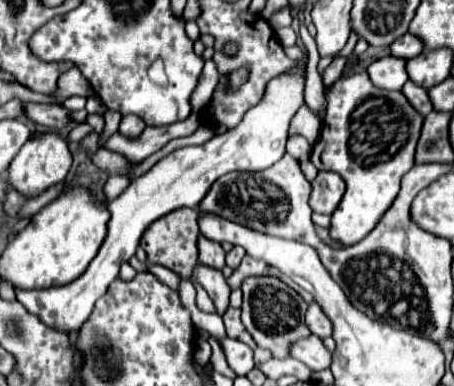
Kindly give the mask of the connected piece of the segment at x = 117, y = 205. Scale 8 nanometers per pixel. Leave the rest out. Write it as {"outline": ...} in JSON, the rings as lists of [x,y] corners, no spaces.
{"outline":[[[308,55],[298,59],[294,67],[284,71],[282,75],[268,81],[266,91],[258,105],[246,111],[244,119],[228,129],[226,133],[212,137],[210,141],[196,145],[196,147],[182,147],[172,151],[168,157],[160,159],[150,171],[130,181],[130,185],[122,191],[120,197],[116,197],[110,205],[110,221],[108,221],[108,235],[94,257],[94,261],[88,265],[88,269],[72,283],[62,287],[50,287],[50,289],[34,289],[34,291],[16,291],[18,301],[44,325],[50,329],[62,331],[66,335],[72,335],[80,329],[80,325],[88,319],[88,315],[94,309],[94,303],[102,293],[106,293],[110,281],[118,277],[120,263],[128,261],[138,243],[142,233],[150,223],[154,223],[158,217],[178,209],[178,207],[196,207],[198,201],[208,193],[210,185],[230,173],[230,171],[260,171],[274,165],[282,153],[286,151],[286,139],[290,121],[296,115],[296,111],[304,105],[304,71],[306,71]]]}

